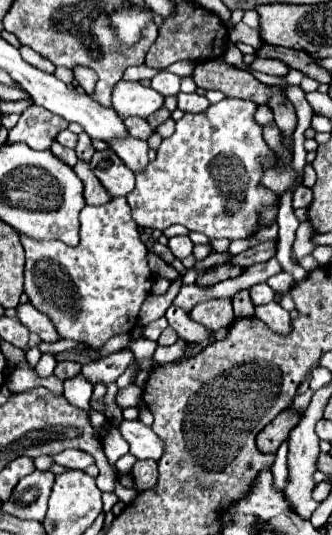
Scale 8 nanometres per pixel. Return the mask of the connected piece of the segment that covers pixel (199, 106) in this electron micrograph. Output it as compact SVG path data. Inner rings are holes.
M178 93L178 109L184 113L200 113L208 109L208 99L198 93Z

